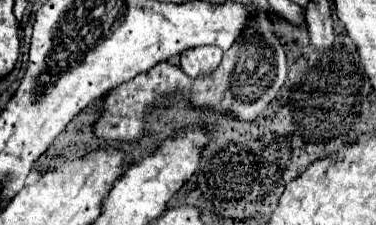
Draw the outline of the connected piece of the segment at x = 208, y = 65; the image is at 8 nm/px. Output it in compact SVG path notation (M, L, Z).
M192 47L180 53L180 67L188 77L212 73L222 61L224 51L220 47Z

